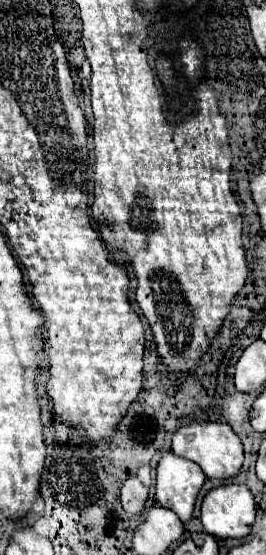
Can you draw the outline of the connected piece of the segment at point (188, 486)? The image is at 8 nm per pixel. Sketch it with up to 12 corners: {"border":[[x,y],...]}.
{"border":[[168,451],[156,501],[188,523],[206,475]]}

